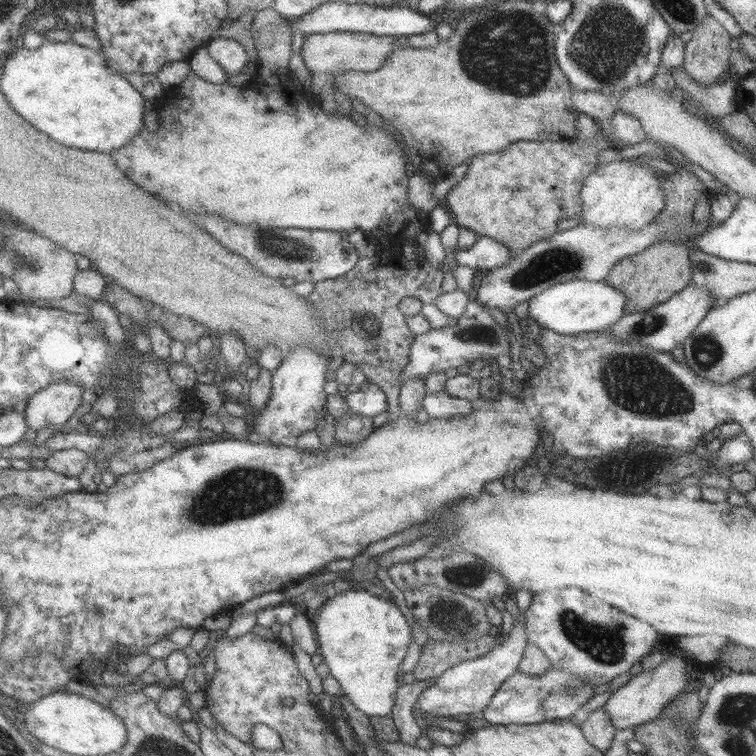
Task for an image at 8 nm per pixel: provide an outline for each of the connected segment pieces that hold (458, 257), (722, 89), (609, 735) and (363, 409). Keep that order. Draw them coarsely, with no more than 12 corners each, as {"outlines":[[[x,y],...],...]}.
{"outlines":[[[479,236],[469,248],[454,250],[454,264],[473,270],[508,263],[513,252]],[[682,68],[670,74],[711,118],[737,112],[738,81],[700,86]],[[602,707],[580,724],[585,740],[601,753],[616,733]],[[364,381],[343,396],[350,412],[373,417],[386,411],[386,396]]]}

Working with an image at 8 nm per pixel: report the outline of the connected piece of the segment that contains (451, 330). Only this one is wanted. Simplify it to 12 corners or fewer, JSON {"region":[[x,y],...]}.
{"region":[[475,300],[414,335],[398,381],[508,355],[511,335]]}

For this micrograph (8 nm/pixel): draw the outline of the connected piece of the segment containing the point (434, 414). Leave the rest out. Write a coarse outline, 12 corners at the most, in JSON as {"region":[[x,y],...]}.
{"region":[[447,392],[427,394],[423,410],[434,420],[472,413],[473,405]]}

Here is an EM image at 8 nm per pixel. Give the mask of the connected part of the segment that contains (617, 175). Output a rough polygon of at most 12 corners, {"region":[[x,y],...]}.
{"region":[[639,162],[599,165],[578,197],[585,226],[639,230],[665,206]]}

